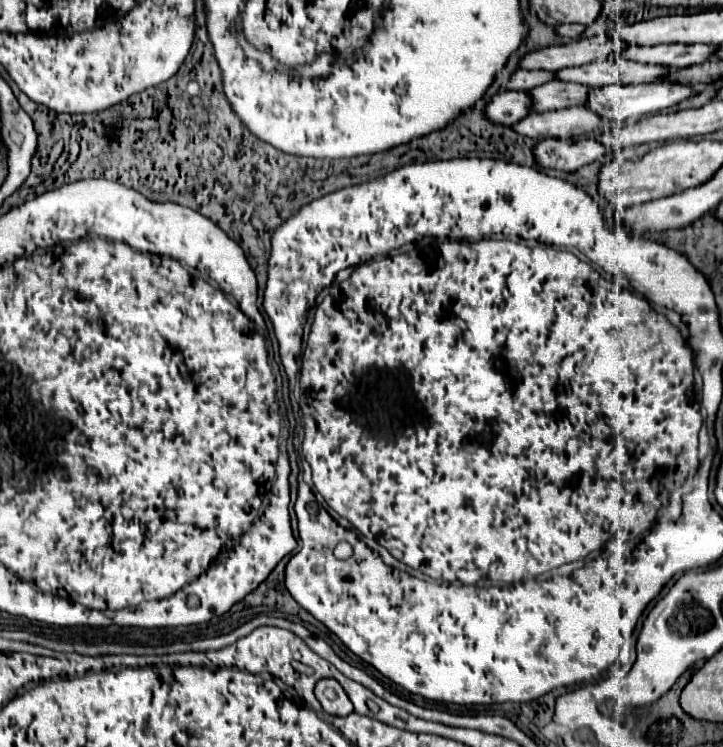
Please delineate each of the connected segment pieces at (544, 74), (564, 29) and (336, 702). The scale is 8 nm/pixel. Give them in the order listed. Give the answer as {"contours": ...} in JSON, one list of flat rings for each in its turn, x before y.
{"contours":[[[516,70,508,84,504,86,506,90,532,90,536,86,542,86,546,82,554,80,554,72,550,70]],[[562,24,562,26,556,26,556,32,562,38,578,38,578,36,582,36,580,28,582,28,580,24]],[[324,678,316,684,316,690,314,690,316,698,320,700,324,712,328,714,334,714,334,716,345,717,346,714,352,712,352,702,348,700,344,688,332,680,332,678]]]}

